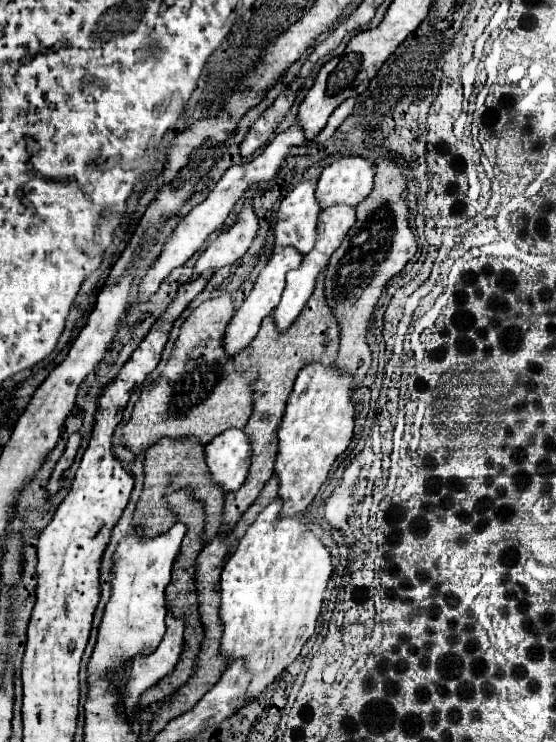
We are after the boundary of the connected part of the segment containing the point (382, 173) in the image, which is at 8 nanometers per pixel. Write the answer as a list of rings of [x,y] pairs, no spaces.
[[[378,162],[374,176],[372,194],[356,206],[356,224],[344,238],[342,246],[332,254],[330,264],[326,266],[326,282],[324,282],[324,298],[326,304],[336,314],[338,330],[340,330],[340,350],[336,358],[336,368],[342,374],[352,376],[352,390],[360,388],[364,376],[368,374],[372,356],[366,342],[368,322],[372,310],[386,286],[386,282],[398,274],[408,260],[416,254],[418,244],[414,232],[408,224],[408,210],[402,198],[406,190],[406,178],[400,168],[390,162]]]

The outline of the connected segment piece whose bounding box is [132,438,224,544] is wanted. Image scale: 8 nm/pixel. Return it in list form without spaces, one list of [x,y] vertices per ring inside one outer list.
[[[162,438],[154,446],[150,446],[144,454],[144,490],[140,494],[132,526],[138,528],[144,538],[154,538],[166,532],[170,526],[176,524],[176,518],[168,510],[166,496],[172,492],[178,492],[182,488],[192,488],[194,500],[204,504],[206,520],[204,520],[204,534],[202,542],[210,544],[214,536],[220,532],[220,522],[222,522],[222,508],[224,508],[224,492],[210,482],[210,472],[204,462],[204,446],[200,446],[194,438],[182,438],[182,440],[172,440],[172,438]]]

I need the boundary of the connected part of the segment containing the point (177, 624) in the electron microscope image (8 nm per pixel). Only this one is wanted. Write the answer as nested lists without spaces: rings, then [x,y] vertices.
[[[172,614],[166,616],[166,634],[156,648],[154,654],[150,656],[136,656],[132,662],[130,678],[126,684],[124,692],[124,706],[126,714],[130,718],[138,716],[138,698],[142,692],[146,692],[150,686],[154,686],[160,678],[170,674],[182,654],[182,644],[184,644],[184,622],[174,618]]]

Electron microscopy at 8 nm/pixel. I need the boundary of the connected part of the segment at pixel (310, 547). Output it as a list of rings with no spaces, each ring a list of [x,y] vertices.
[[[276,498],[266,506],[256,522],[248,528],[238,544],[238,550],[226,562],[220,578],[220,622],[222,622],[222,642],[220,656],[226,658],[226,666],[236,660],[244,660],[246,670],[250,670],[252,680],[246,692],[246,700],[258,700],[264,690],[300,656],[302,646],[314,634],[314,626],[322,608],[322,598],[326,584],[332,576],[332,558],[328,548],[308,530],[302,516],[280,518],[280,500]]]

